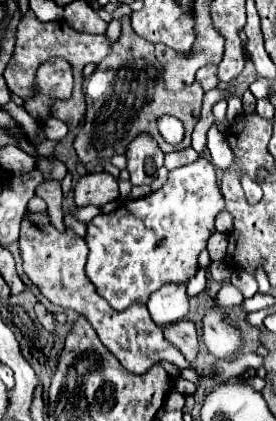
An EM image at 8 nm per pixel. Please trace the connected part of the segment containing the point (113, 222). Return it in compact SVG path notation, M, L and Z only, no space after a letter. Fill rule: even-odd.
M203 156L169 172L169 180L145 198L129 200L109 214L95 216L87 226L89 258L85 272L115 310L133 302L147 304L149 294L163 284L185 284L197 272L197 256L215 232L215 216L225 210L215 168Z

